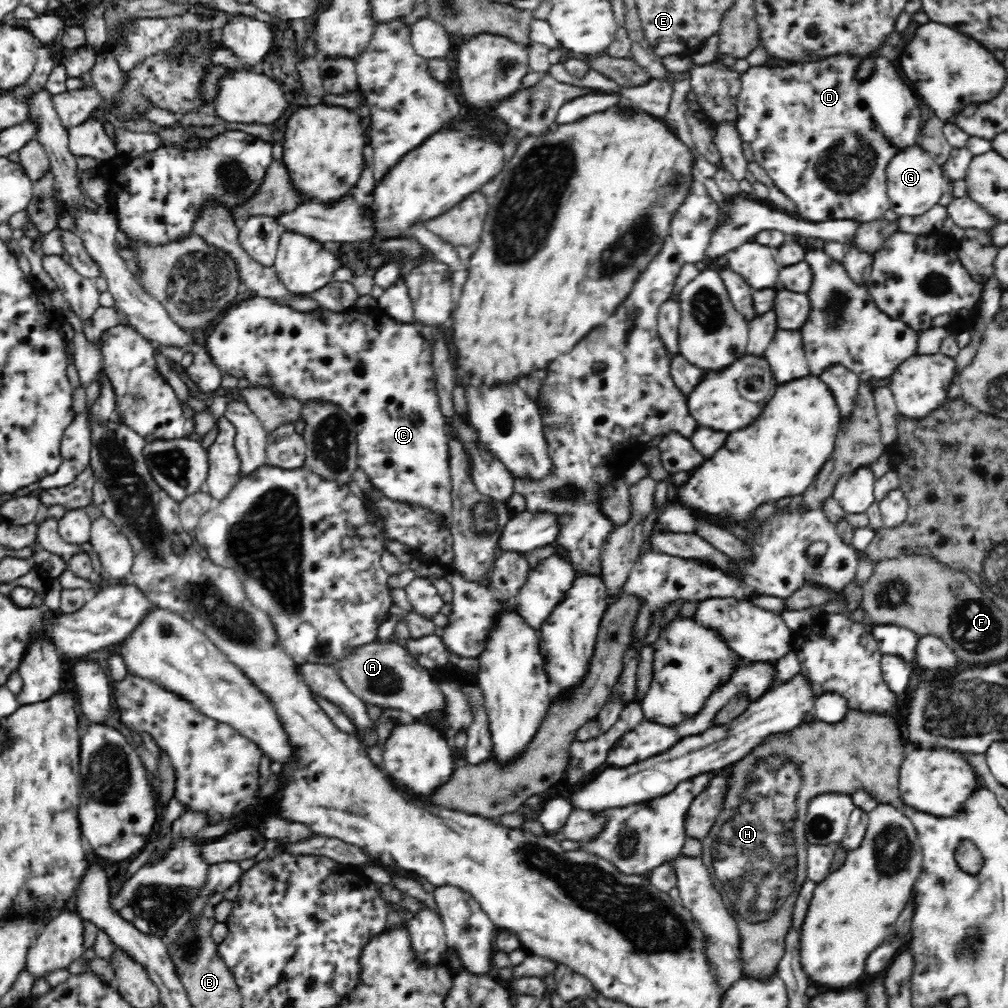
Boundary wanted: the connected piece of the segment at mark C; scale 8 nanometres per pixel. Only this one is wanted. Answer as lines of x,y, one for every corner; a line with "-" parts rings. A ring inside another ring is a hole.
253,296
252,300
244,300
242,304
236,304
228,308
228,312
223,318
216,321
212,326
213,330
209,336
205,336
204,348
211,356
214,364
222,370
224,374
232,375
238,379
247,378
250,387
264,387
277,393
280,397
300,400
303,405
309,402
316,404
333,404
344,409
344,412
353,420
355,424
356,442
357,442
357,464
367,474
373,486
394,502
404,502
427,508
430,512
437,515
449,516
452,512
451,498
451,474
448,454
448,429
443,412
440,408
439,396
435,387
435,374
433,371
432,345
421,334
420,327
414,324
404,324
391,318
390,315
384,314
381,319
374,318
369,312
361,313
352,309
346,313
334,313
319,307
310,312
295,311
292,307
274,302
268,297

